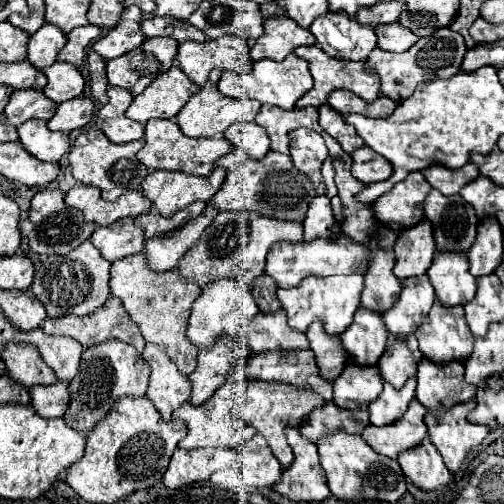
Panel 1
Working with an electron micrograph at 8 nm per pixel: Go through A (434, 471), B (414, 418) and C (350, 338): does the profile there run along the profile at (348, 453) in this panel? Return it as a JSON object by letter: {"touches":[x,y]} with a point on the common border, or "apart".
{"A":{"touches":[398,466]},"B":{"touches":[374,449]},"C":"apart"}

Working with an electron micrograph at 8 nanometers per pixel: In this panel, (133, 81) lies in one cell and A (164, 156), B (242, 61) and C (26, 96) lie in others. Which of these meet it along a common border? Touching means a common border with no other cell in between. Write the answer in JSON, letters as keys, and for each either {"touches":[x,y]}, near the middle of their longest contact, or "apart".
{"A":"apart","B":{"touches":[177,53]},"C":"apart"}

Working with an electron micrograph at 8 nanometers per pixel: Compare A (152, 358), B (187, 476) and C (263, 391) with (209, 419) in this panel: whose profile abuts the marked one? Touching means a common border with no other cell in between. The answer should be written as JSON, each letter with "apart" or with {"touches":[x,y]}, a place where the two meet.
{"A":{"touches":[178,407]},"B":{"touches":[214,447]},"C":{"touches":[244,422]}}

